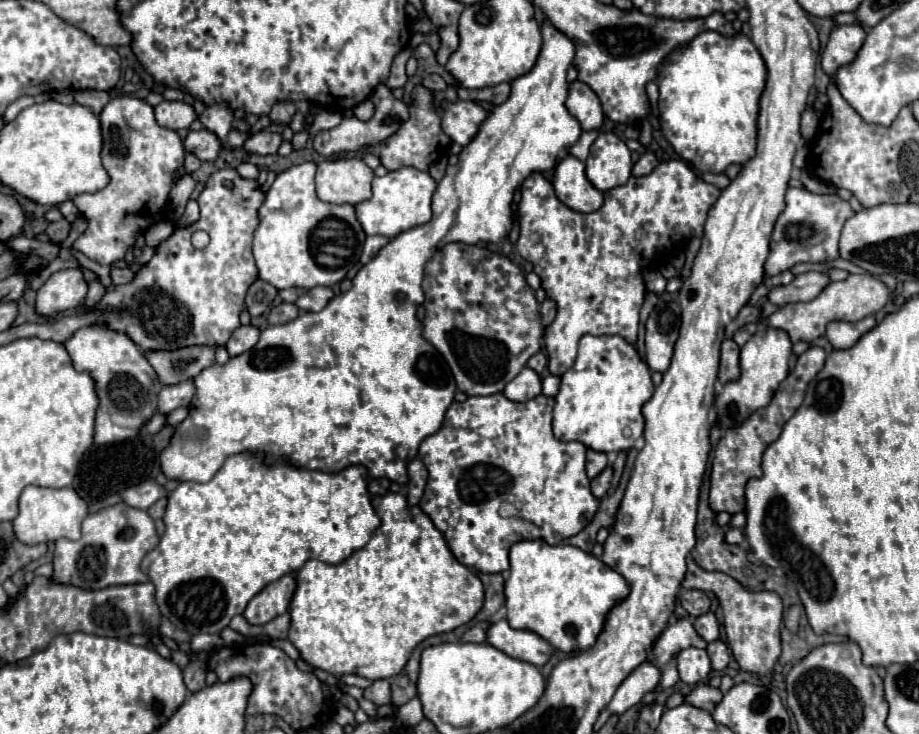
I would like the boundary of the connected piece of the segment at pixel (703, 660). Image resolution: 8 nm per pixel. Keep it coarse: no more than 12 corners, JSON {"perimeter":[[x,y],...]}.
{"perimeter":[[687,647],[677,655],[681,681],[705,683],[711,663],[705,649]]}

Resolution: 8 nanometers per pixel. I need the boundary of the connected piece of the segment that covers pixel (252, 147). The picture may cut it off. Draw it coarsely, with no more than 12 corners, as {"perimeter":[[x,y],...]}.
{"perimeter":[[259,131],[245,149],[259,155],[277,153],[283,137]]}

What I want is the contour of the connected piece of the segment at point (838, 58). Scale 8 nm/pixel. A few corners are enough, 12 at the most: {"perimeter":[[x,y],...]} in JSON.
{"perimeter":[[857,23],[835,27],[821,55],[831,77],[857,57],[865,29]]}

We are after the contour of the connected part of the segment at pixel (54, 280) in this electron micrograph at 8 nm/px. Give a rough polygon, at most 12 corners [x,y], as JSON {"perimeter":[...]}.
{"perimeter":[[81,269],[55,271],[37,291],[37,313],[85,303]]}

